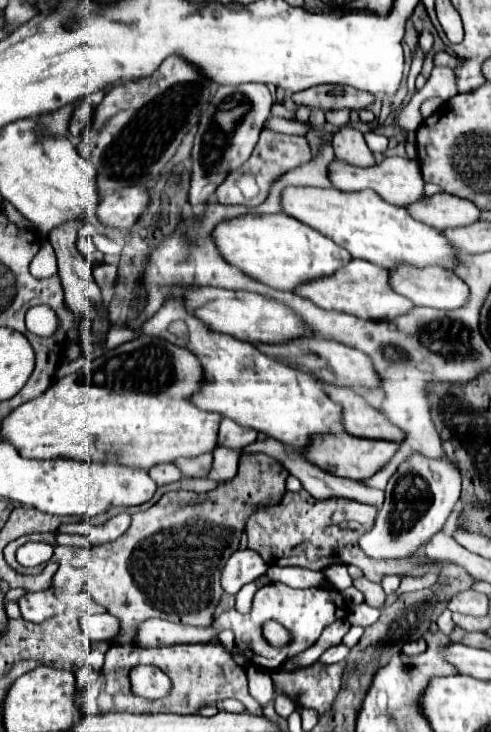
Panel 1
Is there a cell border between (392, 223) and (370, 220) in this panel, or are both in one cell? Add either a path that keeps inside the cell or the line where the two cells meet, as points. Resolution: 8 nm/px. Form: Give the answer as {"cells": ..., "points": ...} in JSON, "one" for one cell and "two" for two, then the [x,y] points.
{"cells":"one","points":[[385,230]]}

